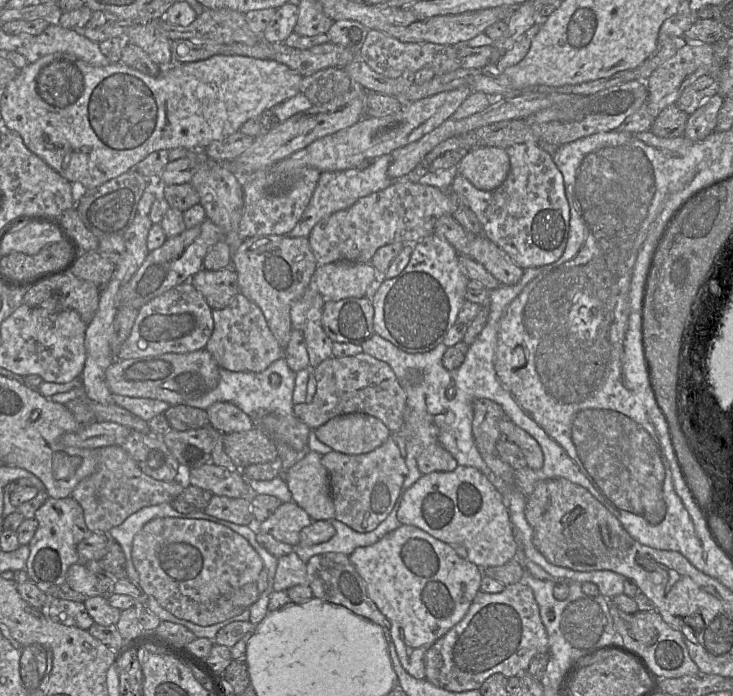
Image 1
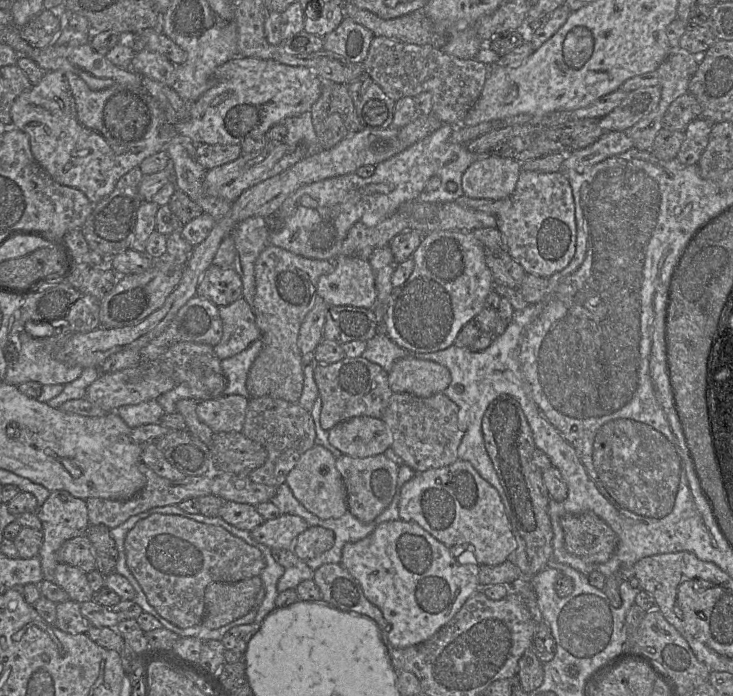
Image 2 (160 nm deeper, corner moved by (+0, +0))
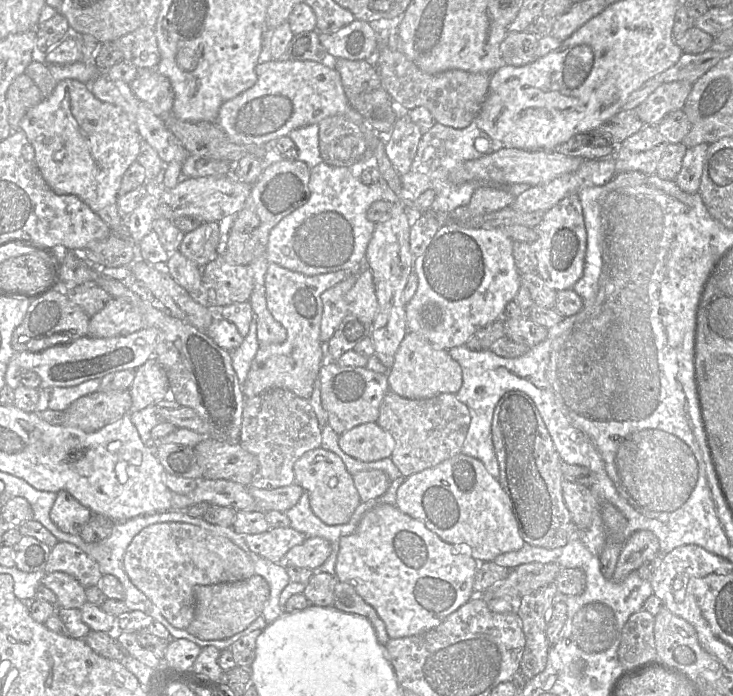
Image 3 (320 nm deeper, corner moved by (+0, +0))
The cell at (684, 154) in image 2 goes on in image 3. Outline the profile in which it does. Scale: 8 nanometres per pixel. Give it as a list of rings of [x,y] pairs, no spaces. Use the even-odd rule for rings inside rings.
[[[701,143],[688,148],[682,160],[675,182],[678,187],[689,194],[699,191],[700,178],[709,144]]]

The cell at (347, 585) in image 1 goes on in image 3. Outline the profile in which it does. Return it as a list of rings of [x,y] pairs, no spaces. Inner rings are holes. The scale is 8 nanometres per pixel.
[[[341,581],[336,583],[332,606],[349,614],[366,617],[373,625],[380,644],[386,645],[389,641],[386,626],[376,610],[367,604],[350,584]]]

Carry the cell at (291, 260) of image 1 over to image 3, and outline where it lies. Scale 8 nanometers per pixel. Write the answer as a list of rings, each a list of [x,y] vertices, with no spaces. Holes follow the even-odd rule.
[[[275,263],[268,264],[265,274],[267,308],[273,318],[285,328],[287,337],[286,340],[280,344],[259,345],[257,354],[242,386],[245,398],[252,398],[272,389],[286,389],[302,399],[309,400],[324,359],[322,343],[320,341],[320,324],[323,313],[321,295],[324,291],[334,287],[349,277],[351,272],[353,271],[337,271],[306,276],[290,271]]]

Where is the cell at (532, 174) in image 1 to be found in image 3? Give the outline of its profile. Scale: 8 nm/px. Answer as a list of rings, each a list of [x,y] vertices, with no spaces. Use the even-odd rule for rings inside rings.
[[[578,195],[565,197],[545,211],[534,229],[538,237],[530,246],[537,261],[536,273],[554,291],[572,289],[583,275],[586,253],[586,231]]]

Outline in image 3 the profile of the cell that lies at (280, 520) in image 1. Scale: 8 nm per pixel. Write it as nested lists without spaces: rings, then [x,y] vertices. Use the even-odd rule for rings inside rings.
[[[290,526],[270,528],[263,533],[245,536],[252,552],[274,563],[283,563],[286,553],[292,547],[302,544],[306,538],[304,534]]]

